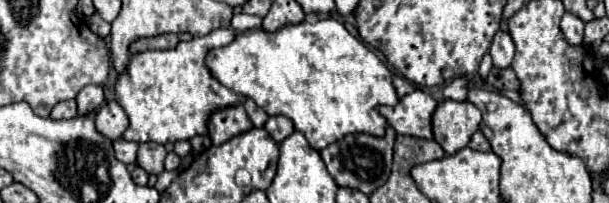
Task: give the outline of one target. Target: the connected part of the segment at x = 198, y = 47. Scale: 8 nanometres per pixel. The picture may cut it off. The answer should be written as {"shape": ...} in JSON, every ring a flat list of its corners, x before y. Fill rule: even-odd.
{"shape":[[219,28,207,36,179,42,171,50,143,50,133,54,125,72,115,82,117,102,129,116,129,128,123,132,123,140,167,144,207,134,207,120,217,108,241,102,239,96,217,82,205,66,207,52,233,42,233,38,233,30]]}

